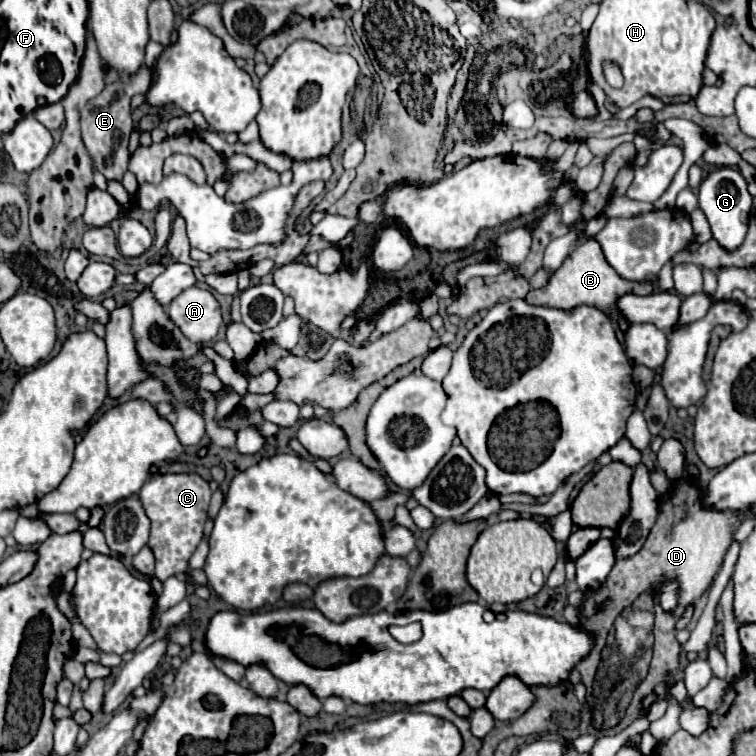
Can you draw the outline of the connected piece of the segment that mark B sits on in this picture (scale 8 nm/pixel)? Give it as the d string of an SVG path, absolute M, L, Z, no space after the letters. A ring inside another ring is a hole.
M588 240L582 242L566 260L564 264L554 272L554 276L550 278L550 282L540 288L540 290L530 290L526 296L528 304L534 306L548 306L548 308L560 308L560 310L572 310L576 306L598 306L604 314L610 316L610 320L614 320L618 324L618 328L622 332L626 332L630 328L630 322L620 314L614 312L616 310L616 302L618 298L622 298L624 294L636 294L636 296L648 296L654 292L654 286L650 282L628 282L624 278L620 278L612 266L606 262L598 242Z

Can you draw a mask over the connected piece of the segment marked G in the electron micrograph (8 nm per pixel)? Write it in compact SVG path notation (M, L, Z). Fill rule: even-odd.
M718 168L716 172L708 174L708 178L702 182L698 200L700 200L700 208L704 210L710 222L712 238L728 252L738 250L744 242L746 228L748 228L748 216L752 208L752 196L746 190L744 176L734 168Z

